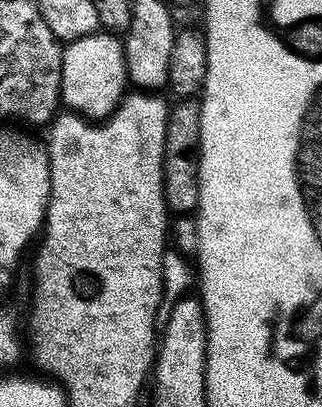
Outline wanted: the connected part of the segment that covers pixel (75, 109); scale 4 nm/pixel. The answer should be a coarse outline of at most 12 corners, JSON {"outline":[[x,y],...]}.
{"outline":[[97,29],[63,44],[60,101],[103,121],[127,83],[124,44]]}

